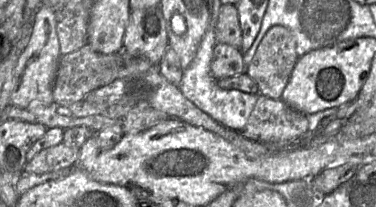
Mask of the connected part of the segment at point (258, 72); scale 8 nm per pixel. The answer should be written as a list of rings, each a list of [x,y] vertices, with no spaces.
[[[274,26],[264,36],[245,74],[257,83],[259,94],[281,99],[297,58],[291,31]]]

